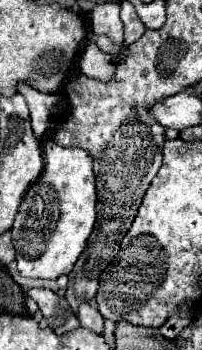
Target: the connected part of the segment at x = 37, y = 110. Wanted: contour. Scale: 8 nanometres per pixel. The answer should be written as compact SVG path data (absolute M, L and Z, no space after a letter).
M18 83L18 93L24 95L28 109L30 109L30 123L32 123L32 131L34 135L40 139L50 123L50 115L54 111L54 107L60 103L60 95L50 95L50 93L40 93L36 89L32 89L28 83Z

